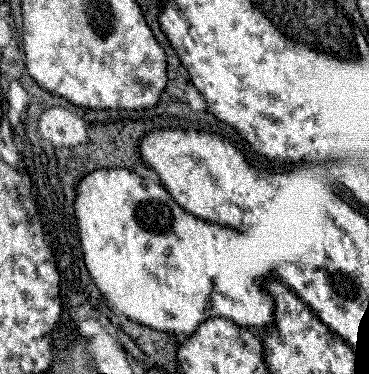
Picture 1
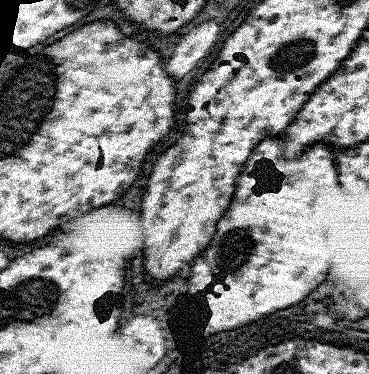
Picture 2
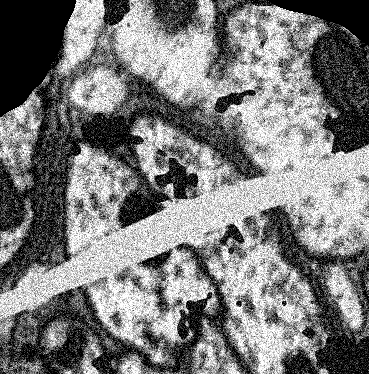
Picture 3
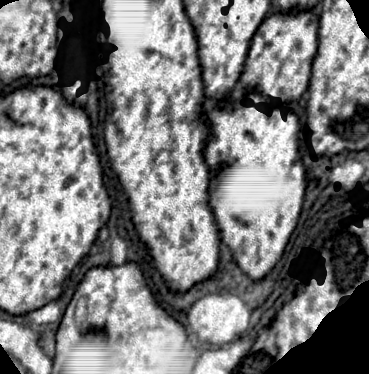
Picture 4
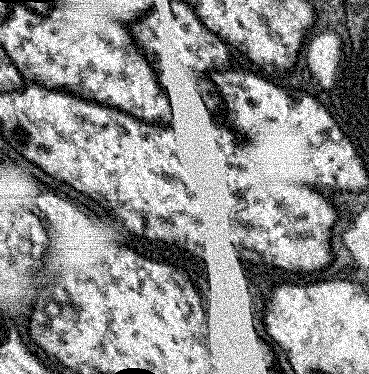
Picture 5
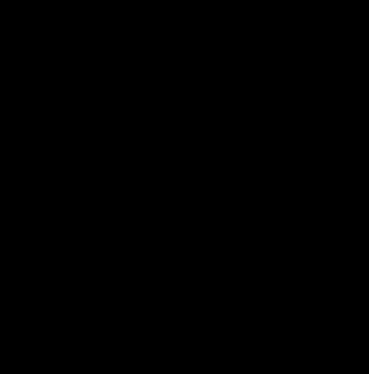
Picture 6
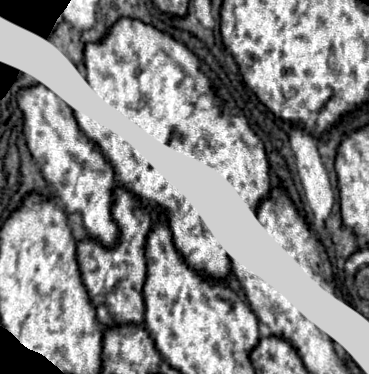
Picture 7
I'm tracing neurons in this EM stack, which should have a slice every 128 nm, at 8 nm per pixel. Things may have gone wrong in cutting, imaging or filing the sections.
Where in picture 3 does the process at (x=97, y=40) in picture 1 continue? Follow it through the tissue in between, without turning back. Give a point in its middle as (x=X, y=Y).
(x=156, y=14)

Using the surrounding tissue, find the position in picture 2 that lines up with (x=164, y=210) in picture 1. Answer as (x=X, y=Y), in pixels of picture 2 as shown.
(x=234, y=227)

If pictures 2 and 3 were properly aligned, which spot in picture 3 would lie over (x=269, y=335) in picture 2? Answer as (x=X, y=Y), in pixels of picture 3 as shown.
(x=50, y=222)

